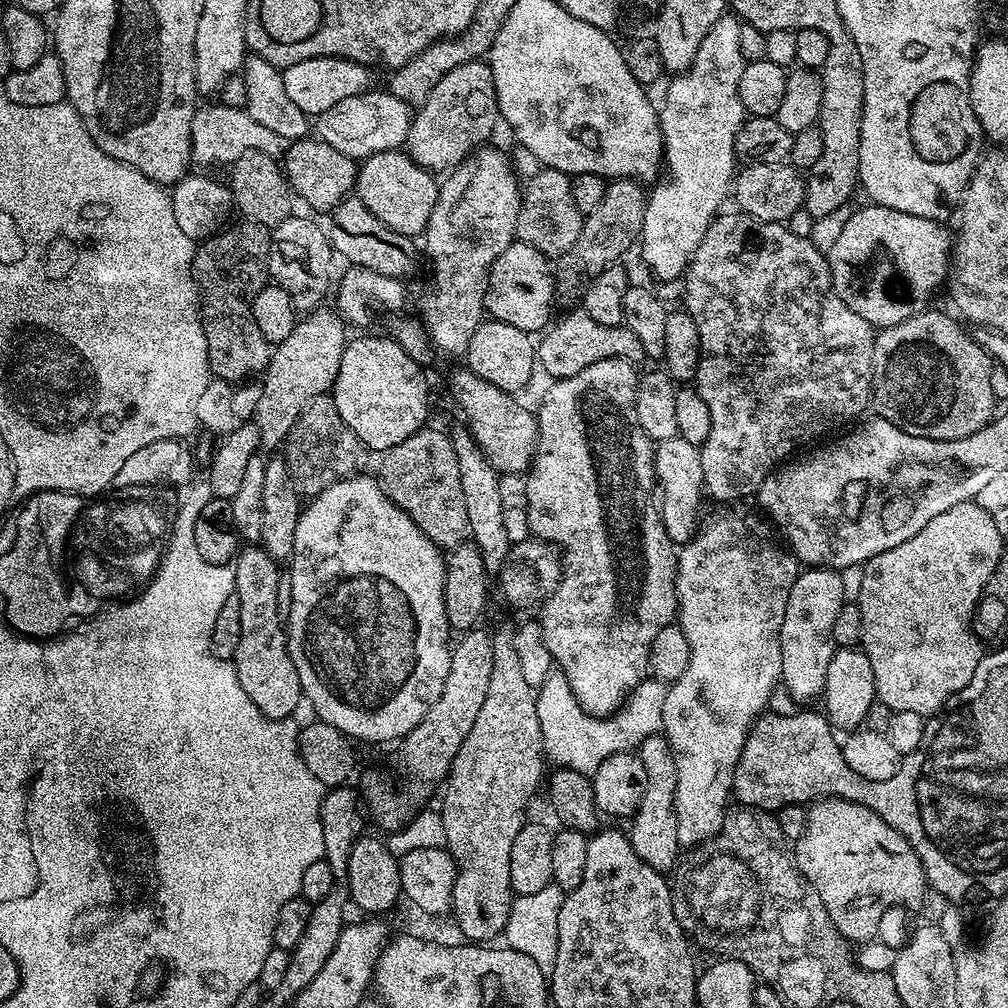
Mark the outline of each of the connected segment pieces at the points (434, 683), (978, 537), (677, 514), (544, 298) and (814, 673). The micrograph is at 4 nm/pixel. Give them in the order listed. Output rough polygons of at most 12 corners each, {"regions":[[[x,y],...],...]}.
{"regions":[[[348,476],[294,530],[315,715],[403,741],[450,674],[445,557]],[[975,500],[862,565],[876,699],[936,715],[974,678],[1006,536]],[[681,436],[659,441],[660,519],[672,543],[696,535],[702,458]],[[513,242],[488,275],[487,315],[540,334],[553,319],[554,268]],[[805,567],[782,618],[782,687],[821,695],[845,604],[834,568]]]}

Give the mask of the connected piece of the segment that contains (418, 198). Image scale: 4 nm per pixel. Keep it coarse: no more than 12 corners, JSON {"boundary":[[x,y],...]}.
{"boundary":[[393,150],[367,156],[354,195],[390,230],[419,237],[433,173]]}

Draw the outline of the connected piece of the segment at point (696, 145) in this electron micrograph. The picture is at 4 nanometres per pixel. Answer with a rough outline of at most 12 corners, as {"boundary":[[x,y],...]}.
{"boundary":[[740,25],[710,26],[658,108],[666,175],[638,252],[679,281],[738,171]]}

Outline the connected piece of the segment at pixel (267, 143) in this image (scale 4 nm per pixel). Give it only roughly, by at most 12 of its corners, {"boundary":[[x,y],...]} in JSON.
{"boundary":[[223,102],[191,119],[195,163],[230,166],[250,150],[279,157],[284,142]]}

